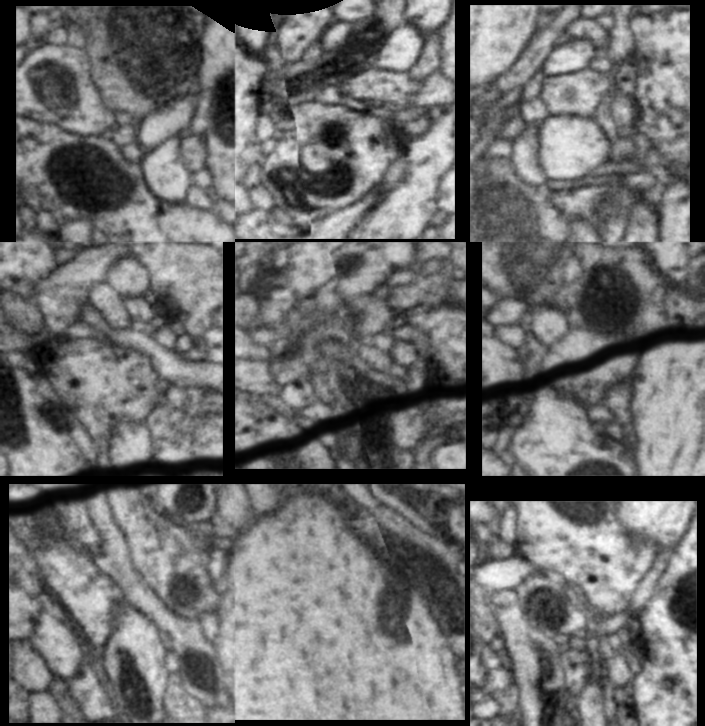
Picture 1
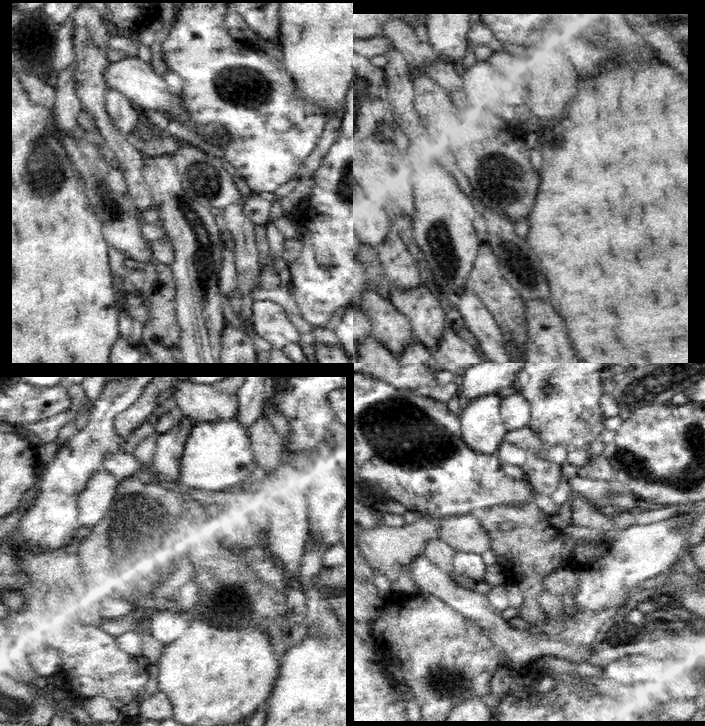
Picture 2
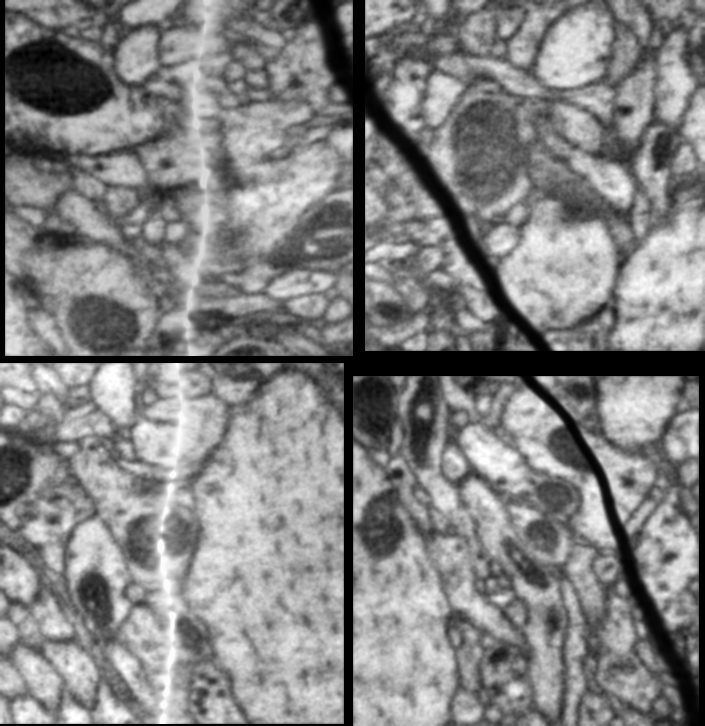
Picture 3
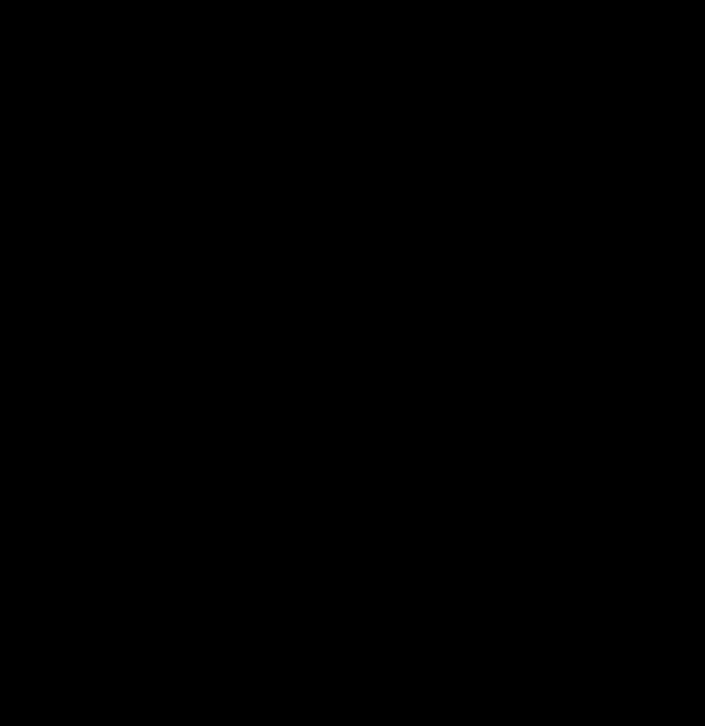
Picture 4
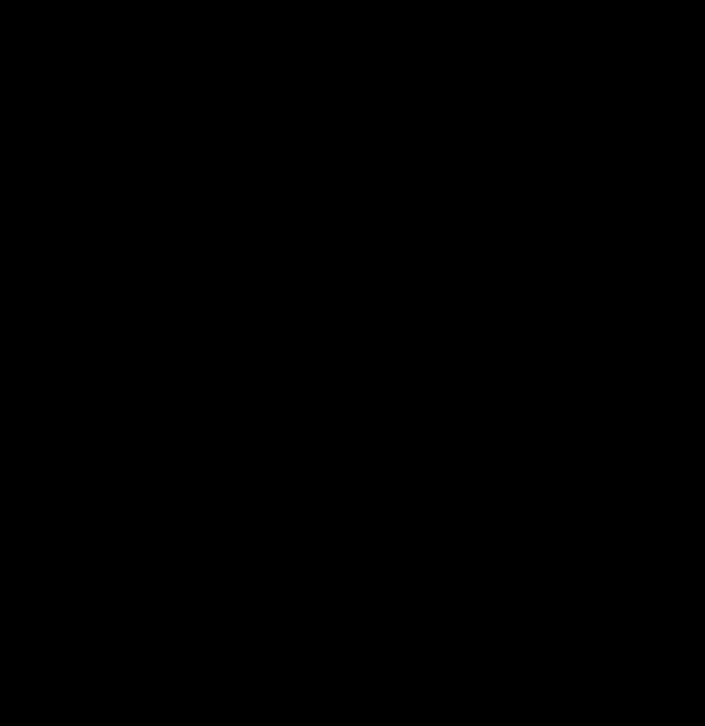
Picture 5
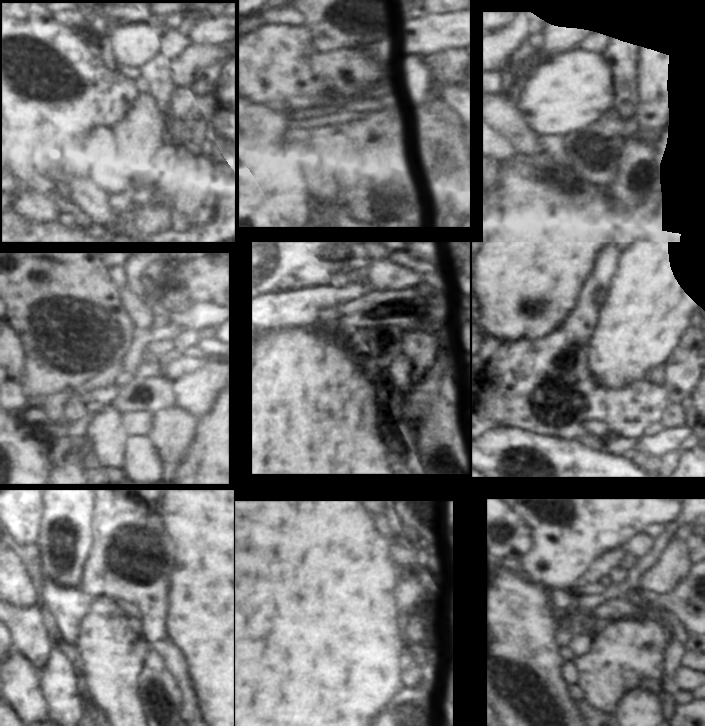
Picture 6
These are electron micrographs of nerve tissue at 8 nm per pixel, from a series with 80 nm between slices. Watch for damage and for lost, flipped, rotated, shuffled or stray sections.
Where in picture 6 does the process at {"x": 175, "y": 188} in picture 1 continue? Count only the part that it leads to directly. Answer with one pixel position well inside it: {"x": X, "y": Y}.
{"x": 135, "y": 44}

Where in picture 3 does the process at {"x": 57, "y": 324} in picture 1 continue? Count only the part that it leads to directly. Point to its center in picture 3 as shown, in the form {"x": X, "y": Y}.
{"x": 23, "y": 184}

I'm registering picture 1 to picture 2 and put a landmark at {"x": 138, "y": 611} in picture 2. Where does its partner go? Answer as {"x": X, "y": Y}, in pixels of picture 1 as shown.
{"x": 517, "y": 299}

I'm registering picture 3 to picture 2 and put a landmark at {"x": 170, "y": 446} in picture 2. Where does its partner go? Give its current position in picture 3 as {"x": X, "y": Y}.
{"x": 521, "y": 50}

